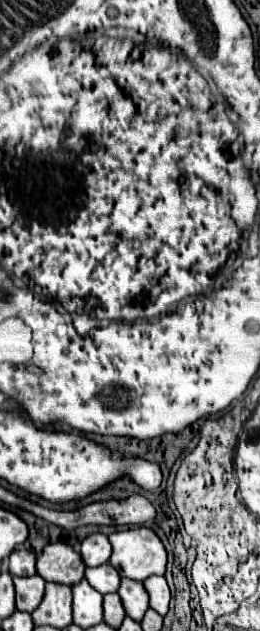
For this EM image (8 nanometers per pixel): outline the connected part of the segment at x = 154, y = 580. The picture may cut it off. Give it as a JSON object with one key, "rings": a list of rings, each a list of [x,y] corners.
{"rings":[[[153,575],[149,579],[143,581],[147,593],[149,593],[149,605],[151,609],[155,609],[159,615],[167,615],[169,609],[169,599],[171,599],[171,591],[167,585],[167,579],[163,575]]]}

